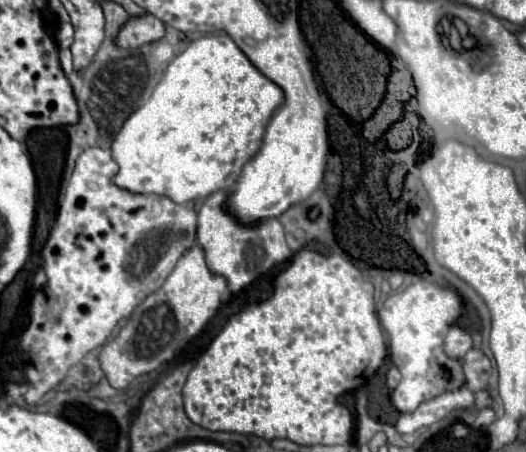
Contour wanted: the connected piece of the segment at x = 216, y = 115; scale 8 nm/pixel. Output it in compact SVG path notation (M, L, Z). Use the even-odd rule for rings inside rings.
M212 34L194 40L176 56L150 100L124 122L112 142L112 156L120 166L114 184L136 194L168 196L176 204L206 198L212 192L234 186L242 166L258 152L270 116L284 104L284 92L266 78L236 46L228 34Z

